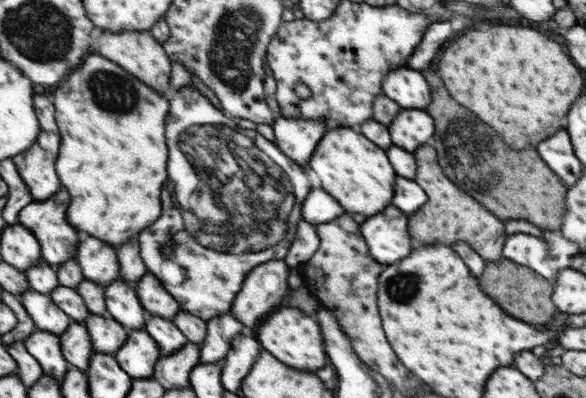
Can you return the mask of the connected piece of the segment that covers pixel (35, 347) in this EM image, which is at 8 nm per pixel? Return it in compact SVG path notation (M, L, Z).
M37 331L25 340L29 351L43 364L47 375L63 382L71 369L62 346L62 336L53 332Z

